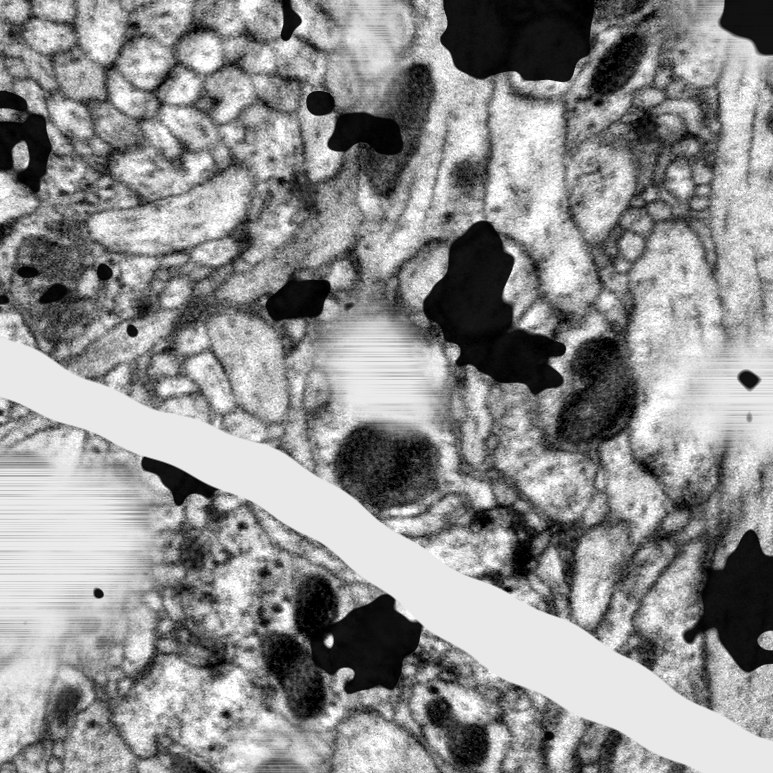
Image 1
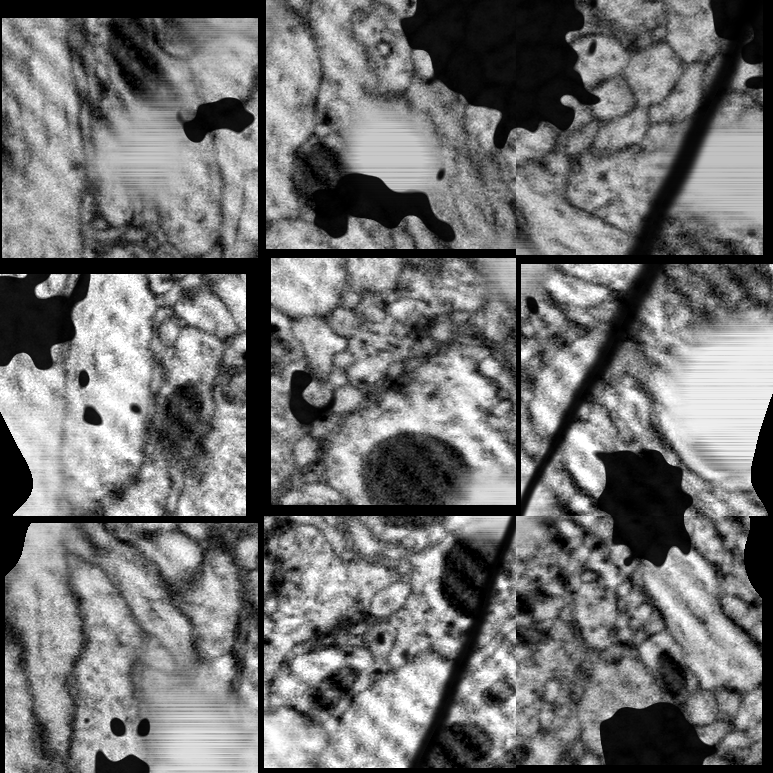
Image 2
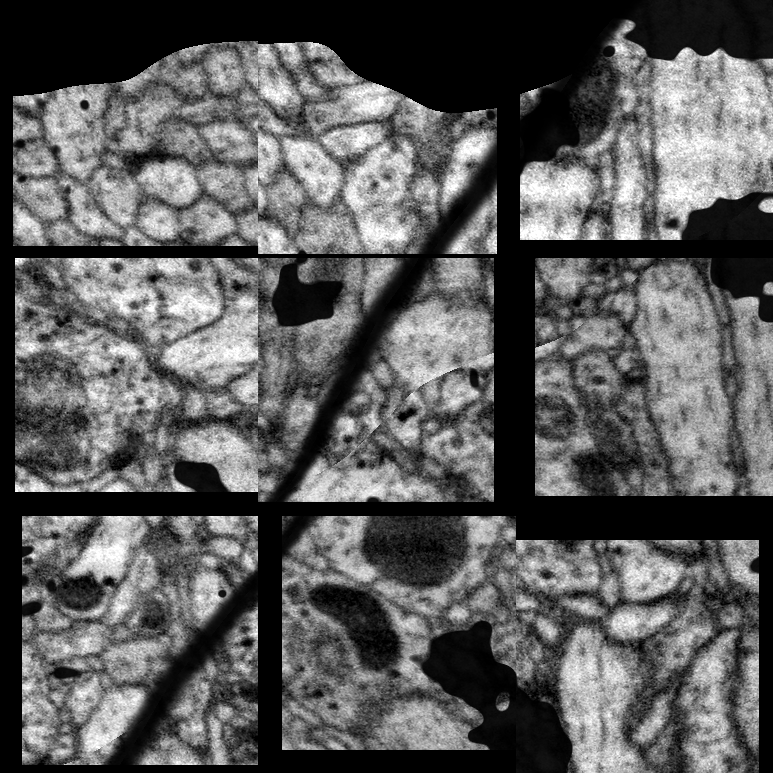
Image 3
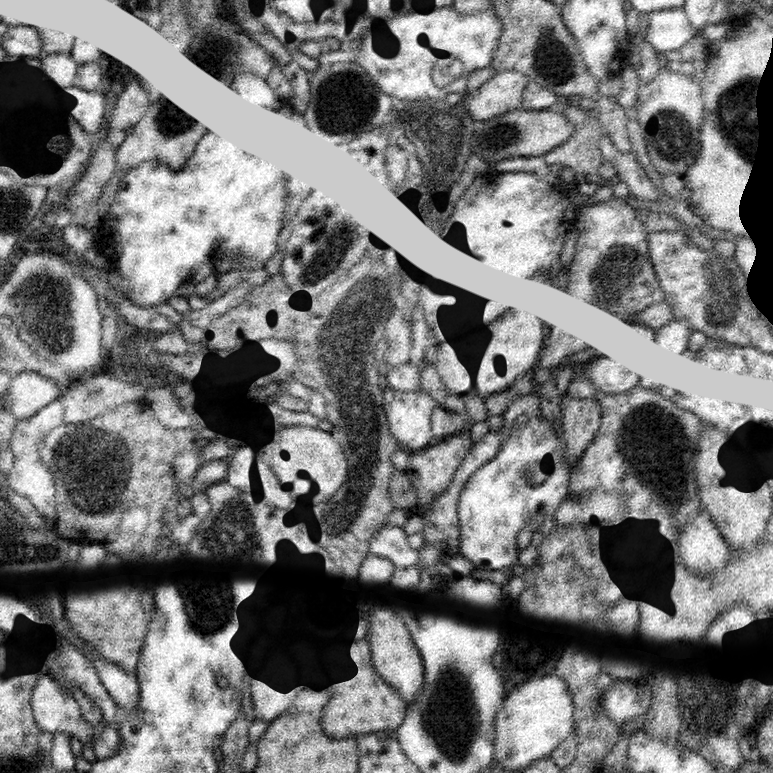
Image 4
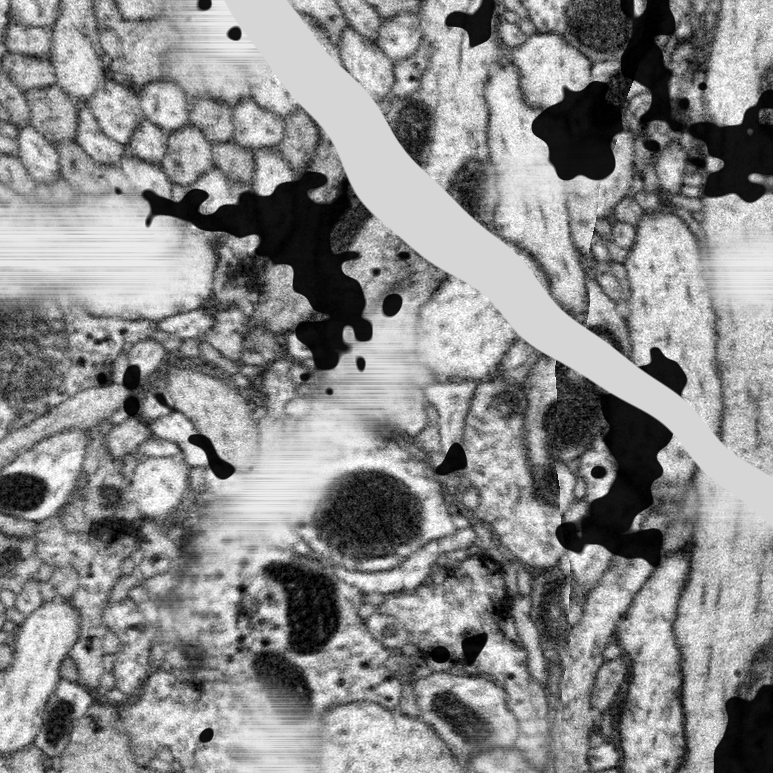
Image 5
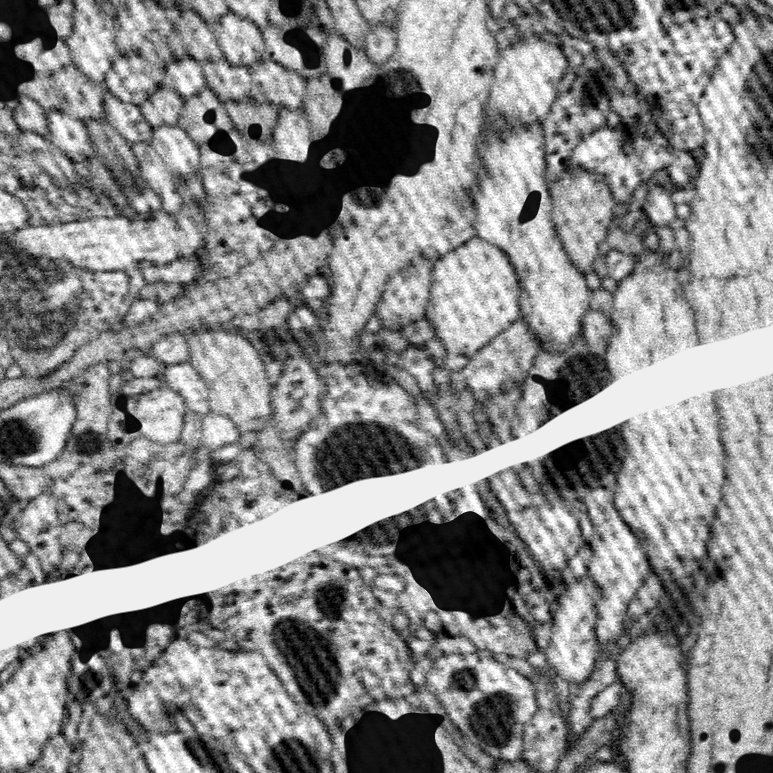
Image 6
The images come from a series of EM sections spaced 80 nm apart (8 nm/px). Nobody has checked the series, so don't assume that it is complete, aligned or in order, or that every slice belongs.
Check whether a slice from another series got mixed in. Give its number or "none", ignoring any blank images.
4

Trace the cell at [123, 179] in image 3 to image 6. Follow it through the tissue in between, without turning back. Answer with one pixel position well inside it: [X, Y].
[133, 79]

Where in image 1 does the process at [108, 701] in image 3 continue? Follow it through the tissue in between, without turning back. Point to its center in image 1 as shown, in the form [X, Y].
[11, 713]

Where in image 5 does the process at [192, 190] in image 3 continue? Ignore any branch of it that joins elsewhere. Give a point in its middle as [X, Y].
[164, 102]

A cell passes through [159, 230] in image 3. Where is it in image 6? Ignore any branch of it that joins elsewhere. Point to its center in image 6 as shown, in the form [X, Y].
[163, 108]

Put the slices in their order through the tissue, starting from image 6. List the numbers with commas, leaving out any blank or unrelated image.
6, 1, 5, 2, 3

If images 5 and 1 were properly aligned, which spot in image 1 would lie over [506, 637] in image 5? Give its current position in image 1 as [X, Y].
[529, 579]

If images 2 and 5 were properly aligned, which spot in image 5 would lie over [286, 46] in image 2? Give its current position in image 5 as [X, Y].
[509, 64]

